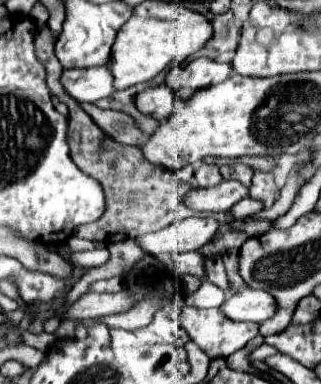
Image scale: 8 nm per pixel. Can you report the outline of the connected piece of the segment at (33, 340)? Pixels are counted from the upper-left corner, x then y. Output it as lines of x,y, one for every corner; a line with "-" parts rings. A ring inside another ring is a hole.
25,330
22,335
24,344
44,352
47,351
49,345
52,345
52,343
54,343
56,340
53,334
48,334
46,332
43,332
39,335
34,335
28,330

